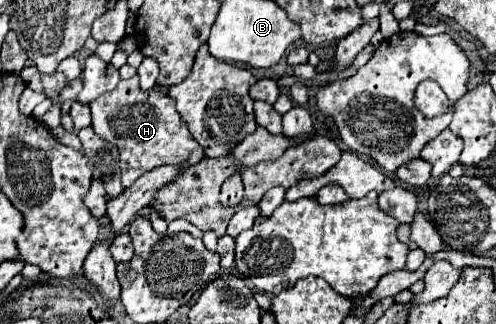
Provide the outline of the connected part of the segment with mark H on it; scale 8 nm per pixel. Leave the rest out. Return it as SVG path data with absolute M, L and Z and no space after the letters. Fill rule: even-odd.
M134 76L128 80L120 80L116 90L98 96L90 104L94 132L102 140L112 142L120 152L124 186L132 186L134 180L138 180L144 172L150 172L158 166L166 164L194 166L204 158L200 144L192 140L192 134L180 120L180 114L174 108L174 100L170 96L164 96L168 100L168 104L164 106L162 96L156 98L152 94L154 94L152 90L142 92L138 86L138 76ZM150 98L154 98L154 102Z

